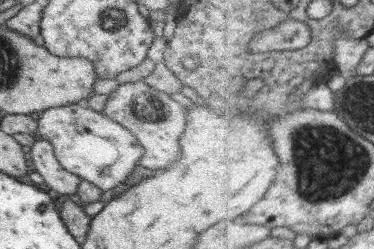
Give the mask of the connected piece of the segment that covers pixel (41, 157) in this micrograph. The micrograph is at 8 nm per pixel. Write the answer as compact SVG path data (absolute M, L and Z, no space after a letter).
M41 136L34 138L27 154L30 170L37 171L43 178L42 187L51 190L53 195L75 194L80 177L65 171L57 161L51 144Z

